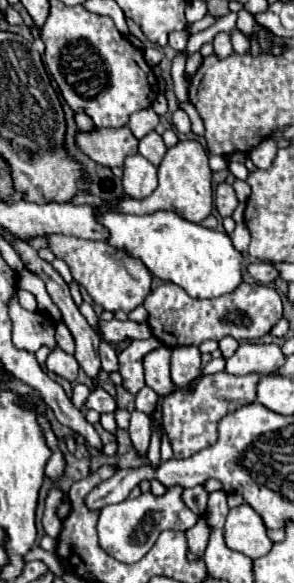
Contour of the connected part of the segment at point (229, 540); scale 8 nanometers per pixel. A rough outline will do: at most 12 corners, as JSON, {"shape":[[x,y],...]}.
{"shape":[[249,504],[229,510],[225,544],[251,560],[273,546]]}

